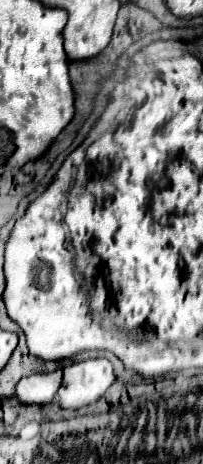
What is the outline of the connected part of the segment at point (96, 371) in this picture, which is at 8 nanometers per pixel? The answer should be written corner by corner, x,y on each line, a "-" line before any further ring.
107,358
83,360
63,368
63,382
59,388
59,404
63,408
83,408
99,400
115,382
113,364

